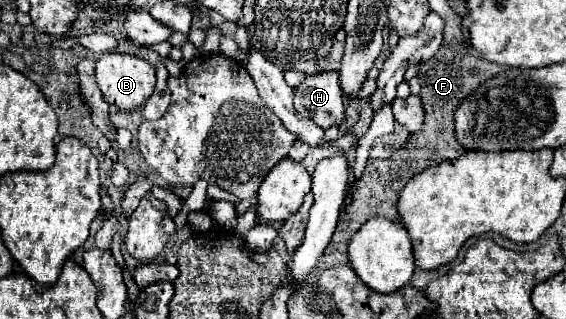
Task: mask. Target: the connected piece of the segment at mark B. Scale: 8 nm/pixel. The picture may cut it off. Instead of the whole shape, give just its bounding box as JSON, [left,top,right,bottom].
[96,53,156,111]

